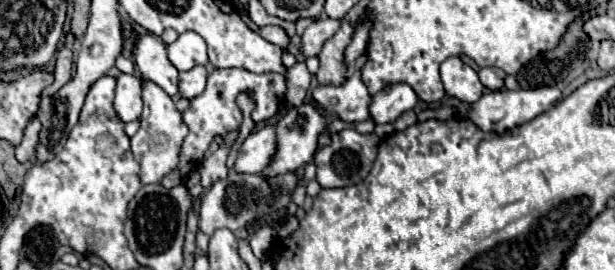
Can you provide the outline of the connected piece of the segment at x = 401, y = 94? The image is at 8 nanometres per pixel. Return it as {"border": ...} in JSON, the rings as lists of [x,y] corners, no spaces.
{"border":[[[390,84],[372,98],[370,116],[376,124],[394,122],[402,112],[412,110],[418,102],[416,92],[408,84]]]}

